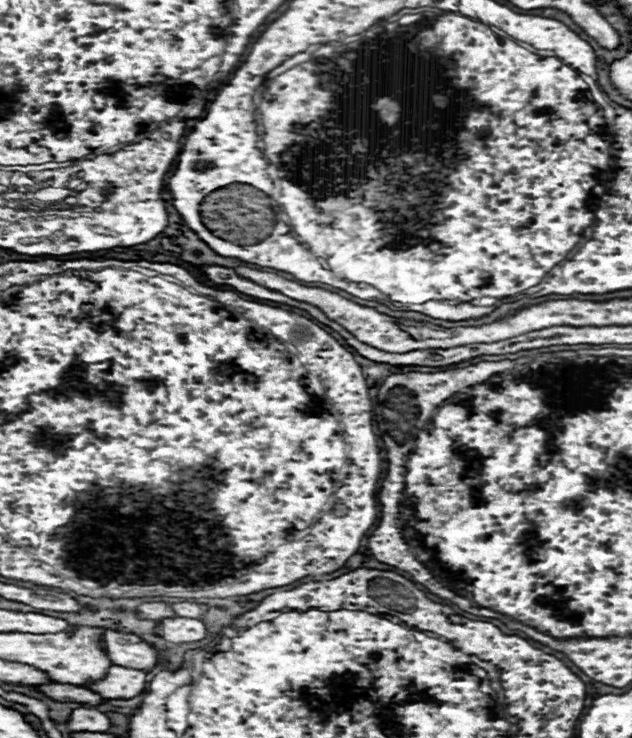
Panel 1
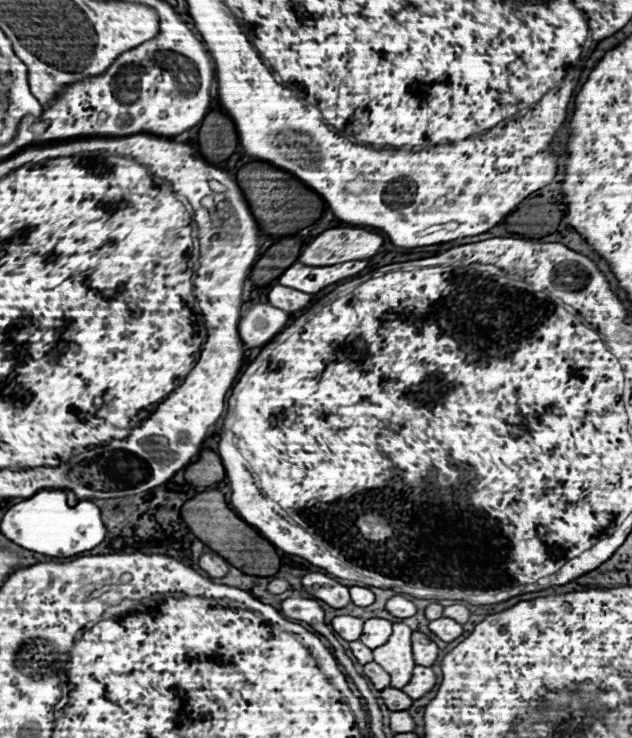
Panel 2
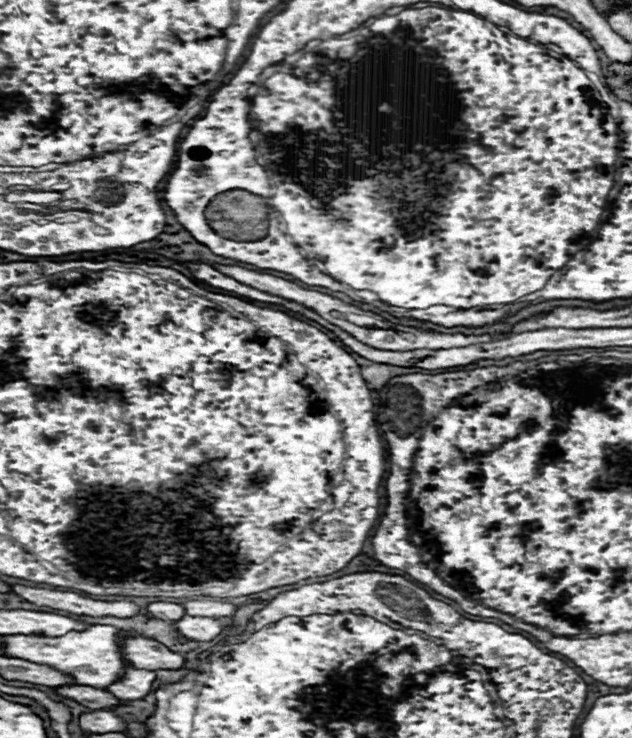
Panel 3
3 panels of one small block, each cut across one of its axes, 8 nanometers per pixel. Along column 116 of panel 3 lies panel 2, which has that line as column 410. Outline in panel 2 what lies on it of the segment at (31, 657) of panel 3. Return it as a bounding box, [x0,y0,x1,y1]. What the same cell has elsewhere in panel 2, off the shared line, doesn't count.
[374,624,416,688]

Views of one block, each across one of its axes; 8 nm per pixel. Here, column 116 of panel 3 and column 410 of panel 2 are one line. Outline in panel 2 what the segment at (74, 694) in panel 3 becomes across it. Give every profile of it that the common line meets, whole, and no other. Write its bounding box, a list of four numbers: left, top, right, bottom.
[380,688,412,712]

